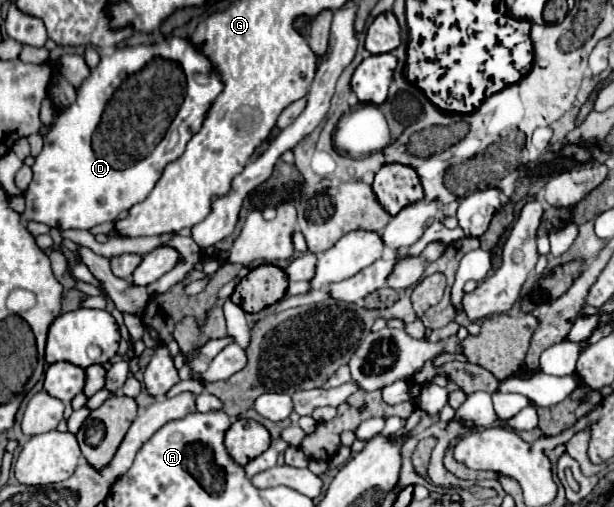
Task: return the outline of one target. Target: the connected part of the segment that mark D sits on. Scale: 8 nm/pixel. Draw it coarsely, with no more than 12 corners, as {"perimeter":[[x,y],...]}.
{"perimeter":[[191,39],[101,55],[33,163],[21,221],[141,203],[221,75]]}

